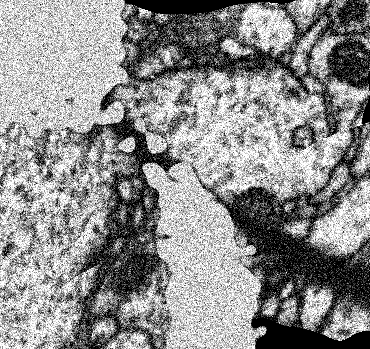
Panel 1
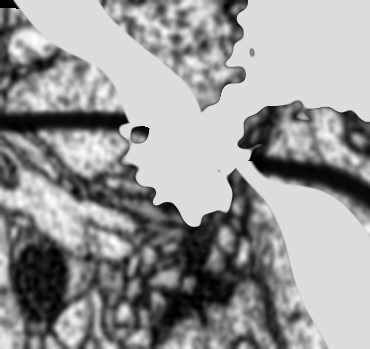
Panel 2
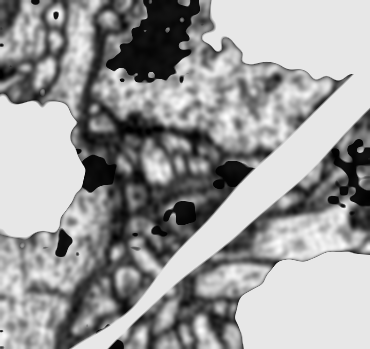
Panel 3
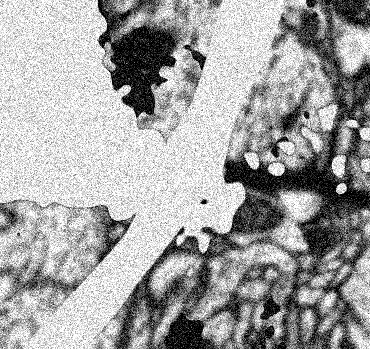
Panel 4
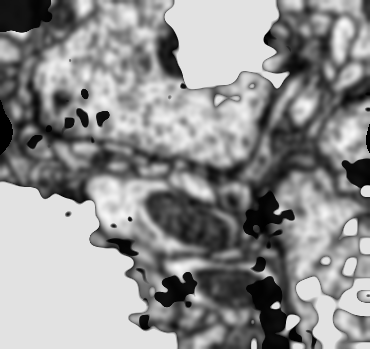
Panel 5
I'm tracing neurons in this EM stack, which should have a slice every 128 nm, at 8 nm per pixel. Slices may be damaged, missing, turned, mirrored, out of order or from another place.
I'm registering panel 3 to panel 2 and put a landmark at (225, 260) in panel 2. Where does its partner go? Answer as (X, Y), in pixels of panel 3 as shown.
(141, 261)

